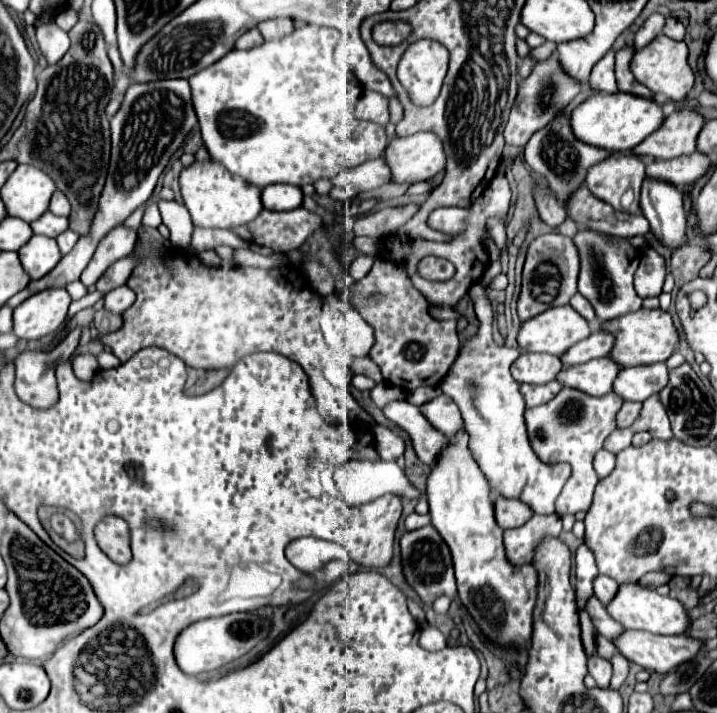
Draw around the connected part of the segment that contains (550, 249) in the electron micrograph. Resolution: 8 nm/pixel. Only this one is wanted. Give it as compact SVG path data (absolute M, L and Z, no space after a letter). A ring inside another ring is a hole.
M556 232L538 236L526 254L524 274L522 274L522 292L518 298L518 316L522 322L534 318L550 308L564 306L576 294L576 280L578 280L580 260L576 254L576 246L572 238L560 236Z

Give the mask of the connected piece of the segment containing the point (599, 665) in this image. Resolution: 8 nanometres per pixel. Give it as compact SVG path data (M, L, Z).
M600 656L588 658L588 674L596 680L598 688L608 688L612 678L612 664Z

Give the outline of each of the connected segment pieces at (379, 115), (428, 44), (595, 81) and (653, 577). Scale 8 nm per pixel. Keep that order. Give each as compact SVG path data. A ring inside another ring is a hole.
M364 90L362 98L356 102L354 114L358 118L376 122L376 124L388 124L388 98L384 98L378 92L372 90Z
M418 40L408 46L406 54L400 60L400 84L406 88L412 104L430 106L442 88L442 80L448 70L448 50L436 40Z
M610 50L592 70L590 86L600 92L618 92L614 78L614 52Z
M646 574L646 576L640 580L640 584L646 586L646 588L658 588L660 584L666 584L668 580L670 580L668 574Z

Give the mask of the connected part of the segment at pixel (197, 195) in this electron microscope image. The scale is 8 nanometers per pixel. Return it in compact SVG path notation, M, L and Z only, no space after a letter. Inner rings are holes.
M194 162L180 174L180 190L184 206L188 208L196 228L234 228L244 226L258 218L264 210L260 200L260 188L236 178L228 170L220 168L218 162Z

